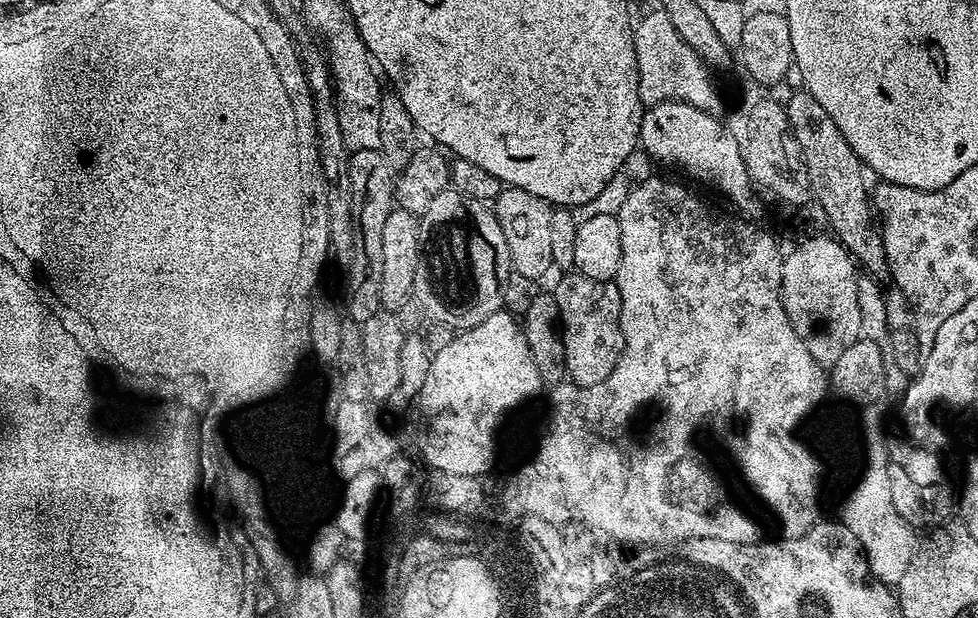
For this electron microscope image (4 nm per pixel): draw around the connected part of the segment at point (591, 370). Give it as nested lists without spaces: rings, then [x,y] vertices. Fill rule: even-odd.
[[[572,270],[557,282],[554,295],[560,311],[560,327],[564,354],[562,364],[568,367],[571,383],[589,388],[606,379],[616,368],[624,349],[624,335],[620,325],[622,298],[615,280],[586,278]]]

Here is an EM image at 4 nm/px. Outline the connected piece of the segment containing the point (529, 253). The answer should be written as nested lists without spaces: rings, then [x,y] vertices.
[[[511,186],[501,187],[498,198],[494,202],[494,211],[502,226],[502,234],[506,234],[506,246],[510,250],[512,271],[526,274],[526,278],[539,281],[548,271],[553,271],[552,243],[550,235],[550,218],[554,208],[547,200],[530,194],[530,190],[522,190]]]

